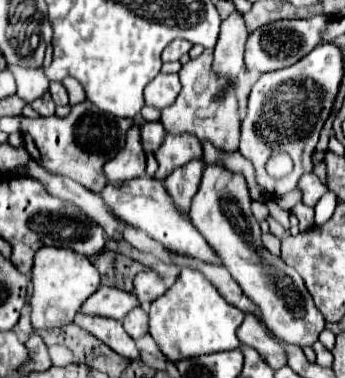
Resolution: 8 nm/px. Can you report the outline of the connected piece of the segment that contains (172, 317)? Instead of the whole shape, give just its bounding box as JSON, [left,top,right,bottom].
[149,268,245,362]

